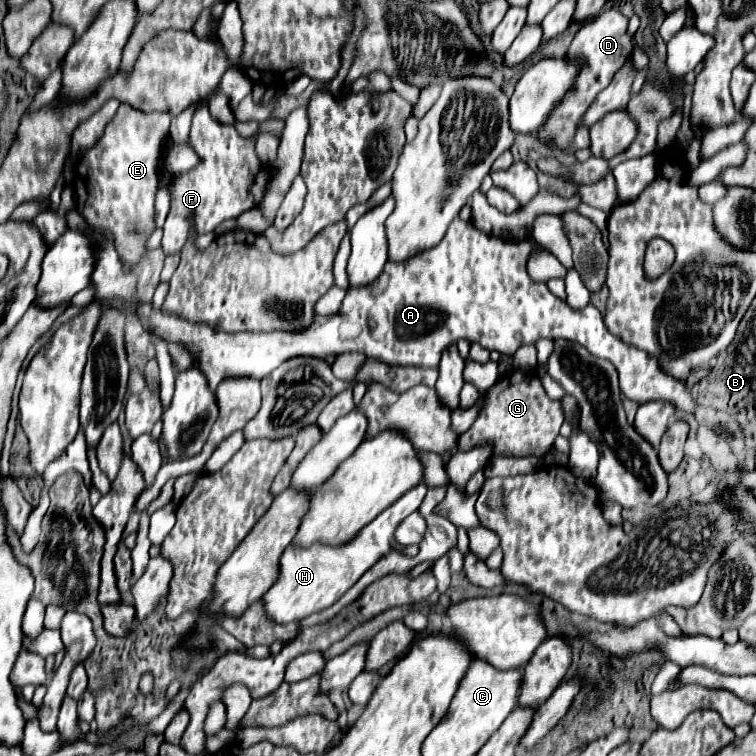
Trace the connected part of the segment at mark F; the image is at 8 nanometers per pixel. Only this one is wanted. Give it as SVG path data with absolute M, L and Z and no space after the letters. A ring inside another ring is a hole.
M206 105L198 107L194 113L190 145L198 153L200 163L190 171L172 175L170 211L164 223L164 237L160 245L164 255L180 253L190 229L196 229L198 235L212 233L222 221L236 219L244 211L260 207L260 201L264 199L266 187L272 179L272 169L260 169L260 161L254 153L254 141L240 137L234 125L222 125L214 121Z

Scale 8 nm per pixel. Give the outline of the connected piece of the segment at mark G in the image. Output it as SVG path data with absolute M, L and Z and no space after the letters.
M510 371L510 373L504 373L490 387L474 425L464 435L460 435L458 447L464 451L470 451L472 447L476 447L484 441L492 441L494 455L542 457L542 455L546 455L548 447L552 447L562 423L564 423L562 403L548 399L538 375Z

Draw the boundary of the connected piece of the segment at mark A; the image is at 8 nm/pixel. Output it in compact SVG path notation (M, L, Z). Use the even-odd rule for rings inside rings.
M456 217L436 247L402 263L388 261L376 281L348 289L340 311L330 317L316 315L310 329L300 333L222 333L204 323L190 323L174 313L154 309L152 303L142 303L136 297L136 275L122 269L114 245L94 231L88 231L88 235L98 241L100 251L92 275L96 297L134 303L136 315L148 331L166 343L180 343L186 347L192 355L192 363L204 369L212 393L216 393L218 383L224 379L264 379L292 357L324 357L326 353L340 355L358 351L390 365L438 367L442 351L458 339L480 343L484 349L502 355L514 355L518 347L534 345L538 339L566 339L584 345L594 357L612 361L620 377L620 391L628 399L636 403L662 399L686 413L696 411L696 403L686 385L666 375L656 357L610 335L598 309L588 305L582 311L574 311L566 301L554 297L546 283L538 283L528 275L528 257L538 247L532 237L492 237Z

